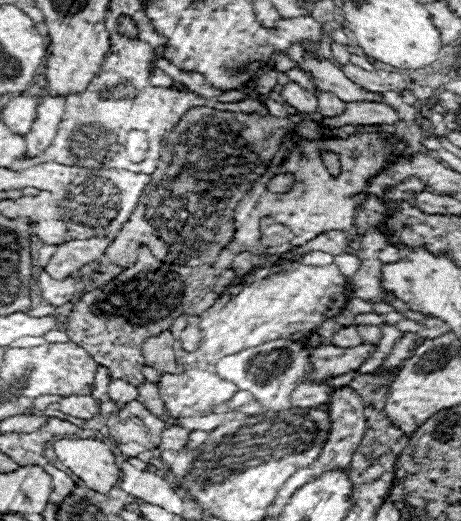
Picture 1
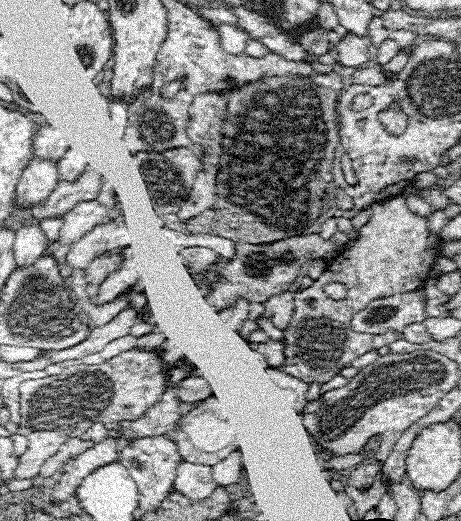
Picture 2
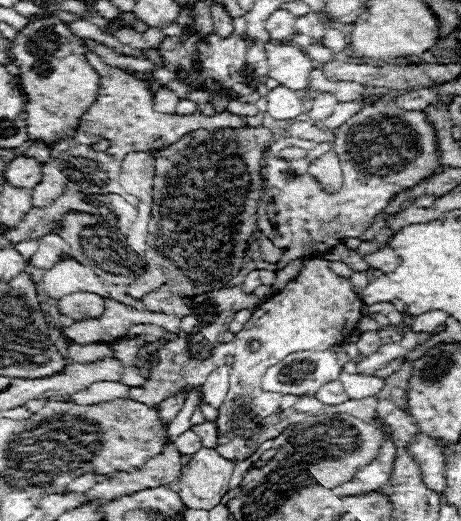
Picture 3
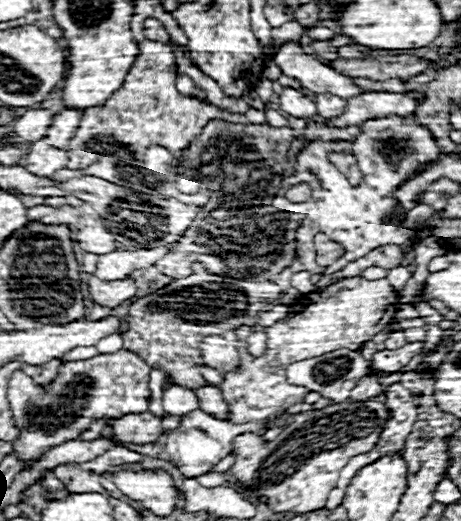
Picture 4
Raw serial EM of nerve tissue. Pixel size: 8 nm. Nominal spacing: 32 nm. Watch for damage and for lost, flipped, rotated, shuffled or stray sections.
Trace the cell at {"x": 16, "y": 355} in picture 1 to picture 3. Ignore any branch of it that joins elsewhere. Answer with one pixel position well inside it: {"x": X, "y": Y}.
{"x": 64, "y": 440}

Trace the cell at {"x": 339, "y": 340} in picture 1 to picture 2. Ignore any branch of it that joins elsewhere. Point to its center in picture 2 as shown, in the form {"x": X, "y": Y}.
{"x": 454, "y": 282}

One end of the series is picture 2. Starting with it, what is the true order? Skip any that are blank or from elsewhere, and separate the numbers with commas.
2, 3, 4, 1

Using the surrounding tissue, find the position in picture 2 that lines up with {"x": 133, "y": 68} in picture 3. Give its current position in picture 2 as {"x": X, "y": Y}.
{"x": 195, "y": 5}

